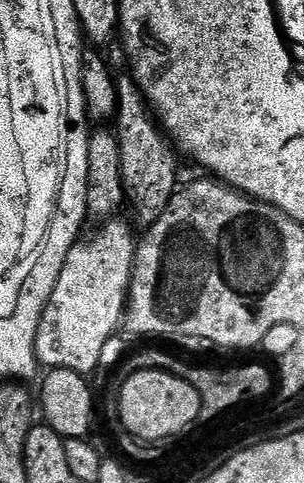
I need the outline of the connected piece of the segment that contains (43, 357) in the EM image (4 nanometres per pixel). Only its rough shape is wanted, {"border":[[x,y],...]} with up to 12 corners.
{"border":[[104,222],[65,254],[35,335],[46,370],[96,371],[139,241]]}

